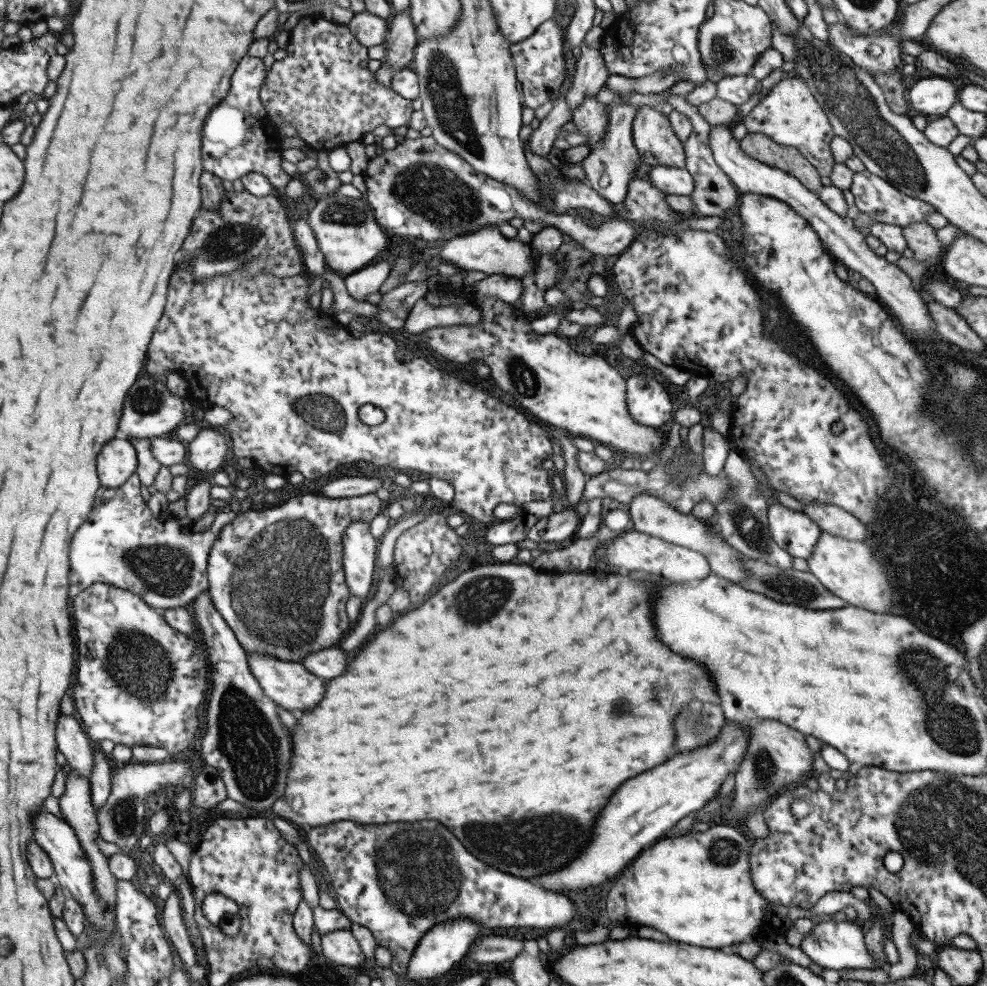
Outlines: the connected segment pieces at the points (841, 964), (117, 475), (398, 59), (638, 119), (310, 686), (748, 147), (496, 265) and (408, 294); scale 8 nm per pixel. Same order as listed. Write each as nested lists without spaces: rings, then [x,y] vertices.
[[[826,921],[814,925],[814,929],[804,937],[800,946],[801,949],[811,958],[812,961],[818,963],[822,968],[882,968],[881,964],[877,964],[871,957],[869,950],[864,942],[865,926],[858,922],[846,921]]]
[[[120,436],[109,440],[97,456],[97,475],[102,486],[122,486],[137,469],[137,450]]]
[[[409,8],[396,13],[391,22],[388,37],[385,37],[386,57],[382,59],[382,63],[400,71],[410,66],[419,38]]]
[[[643,106],[632,121],[635,148],[647,165],[684,168],[686,156],[668,117],[661,110]]]
[[[248,652],[247,657],[251,673],[264,691],[264,695],[272,699],[278,706],[282,706],[286,710],[310,710],[324,696],[324,680],[310,674],[301,662],[280,660],[272,658],[272,655]]]
[[[748,133],[739,142],[748,156],[795,176],[808,190],[817,192],[823,185],[816,167],[793,147],[773,142],[761,133]]]
[[[490,225],[476,232],[471,232],[471,234],[442,240],[439,252],[441,259],[459,269],[477,270],[485,272],[487,275],[503,274],[518,279],[533,274],[535,262],[530,248],[528,249],[526,245],[521,244],[518,238],[504,238],[498,227]]]
[[[427,281],[404,282],[382,295],[382,300],[377,303],[379,309],[375,317],[390,328],[403,328],[416,301],[425,298],[428,292]]]

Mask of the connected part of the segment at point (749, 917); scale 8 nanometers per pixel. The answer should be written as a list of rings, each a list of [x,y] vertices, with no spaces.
[[[720,824],[710,827],[706,832],[690,831],[684,835],[671,833],[661,837],[641,850],[635,856],[636,860],[617,875],[606,896],[608,918],[614,922],[650,926],[664,932],[672,940],[704,948],[738,944],[748,936],[756,936],[756,930],[761,931],[762,938],[766,938],[772,931],[768,923],[770,919],[764,918],[764,909],[768,904],[773,904],[756,892],[752,882],[749,861],[751,846],[752,842],[740,832]]]

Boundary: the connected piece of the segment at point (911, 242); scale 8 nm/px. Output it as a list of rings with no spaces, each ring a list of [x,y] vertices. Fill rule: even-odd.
[[[927,222],[904,226],[902,232],[908,246],[913,250],[916,260],[923,261],[929,258],[937,260],[946,251],[946,247],[944,249],[940,240],[938,240],[936,229]]]

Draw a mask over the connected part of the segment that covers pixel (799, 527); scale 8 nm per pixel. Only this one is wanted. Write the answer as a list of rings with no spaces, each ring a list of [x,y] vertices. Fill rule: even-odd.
[[[776,503],[769,505],[767,517],[771,535],[788,554],[810,559],[822,530],[808,515]]]

